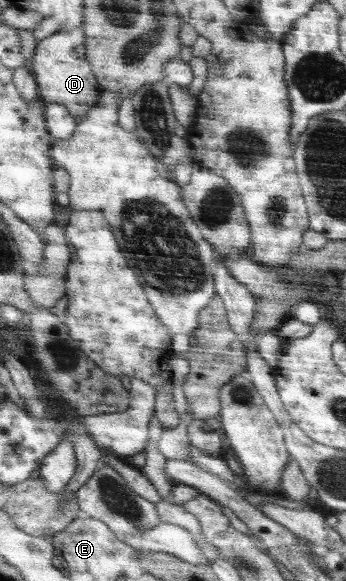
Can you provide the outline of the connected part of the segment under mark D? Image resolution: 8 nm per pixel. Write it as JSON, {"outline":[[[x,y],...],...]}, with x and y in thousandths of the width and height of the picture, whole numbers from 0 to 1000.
{"outline":[[[240,45],[205,50],[171,52],[159,57],[145,57],[118,65],[110,74],[104,93],[92,102],[92,115],[107,131],[107,139],[116,146],[116,164],[136,179],[182,177],[199,184],[205,198],[228,201],[228,198],[257,198],[257,191],[277,184],[286,177],[298,151],[289,146],[283,129],[269,119],[254,98],[254,84],[249,79],[251,59]]]}

